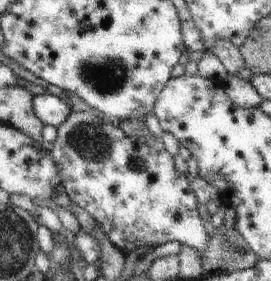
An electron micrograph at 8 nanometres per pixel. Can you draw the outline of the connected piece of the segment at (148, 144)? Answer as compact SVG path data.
M73 111L57 127L56 140L49 145L53 161L56 163L61 186L64 186L70 200L84 208L101 224L110 242L128 255L142 245L156 246L178 240L194 248L199 255L210 246L210 236L205 232L204 221L198 212L198 201L190 187L185 173L176 170L173 156L164 147L162 137L138 137L134 139L110 120L94 112Z

